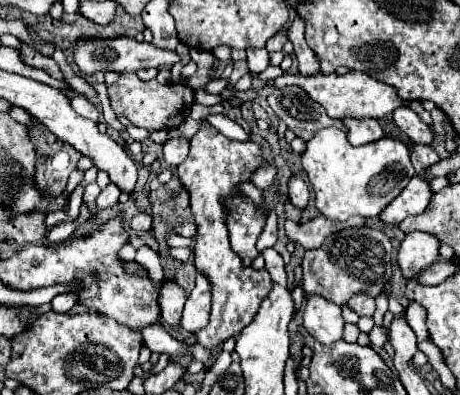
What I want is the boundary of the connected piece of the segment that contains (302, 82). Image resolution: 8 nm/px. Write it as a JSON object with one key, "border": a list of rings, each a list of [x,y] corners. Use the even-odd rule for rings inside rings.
{"border":[[[350,71],[346,75],[314,75],[314,77],[302,77],[302,75],[290,75],[284,73],[280,77],[274,79],[276,87],[284,87],[284,85],[300,85],[316,103],[320,103],[328,115],[332,119],[344,119],[344,117],[352,117],[352,119],[384,119],[388,117],[394,109],[402,107],[404,101],[398,95],[398,89],[394,89],[392,85],[380,83],[372,77],[368,77],[366,73],[360,71]]]}

